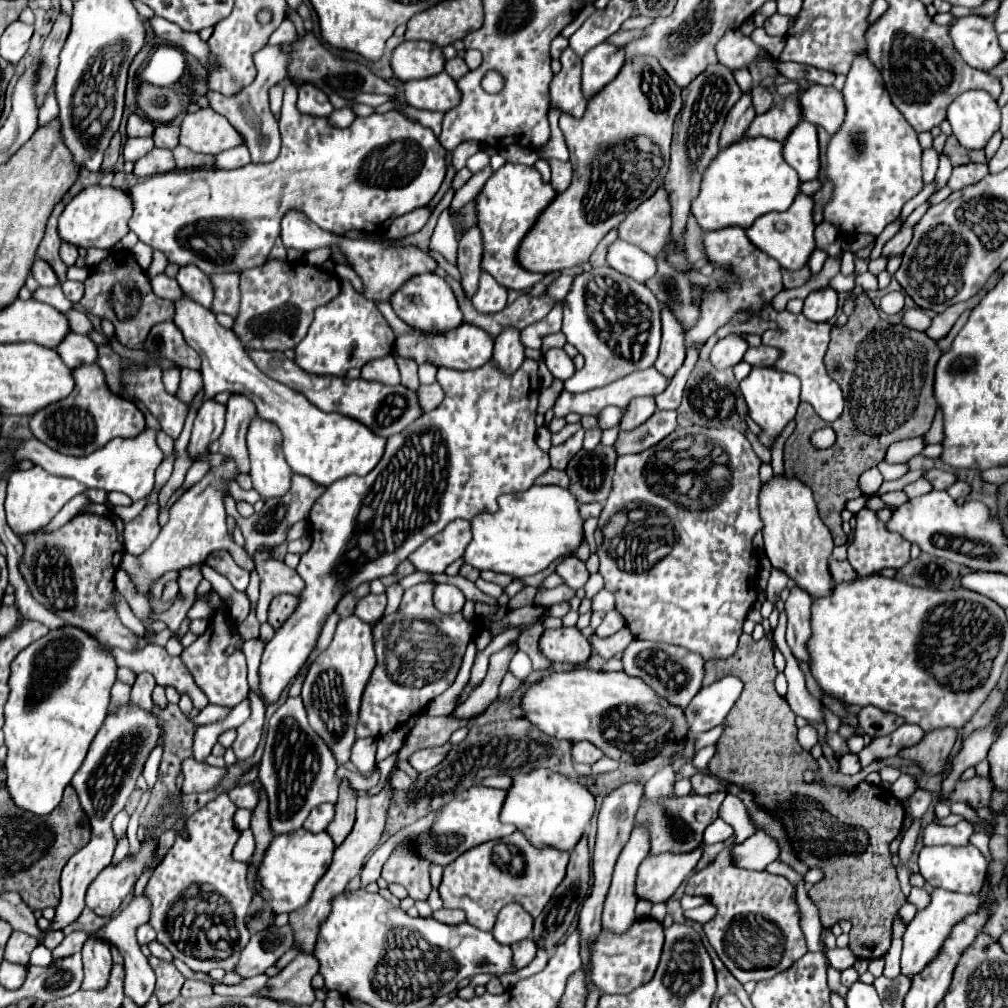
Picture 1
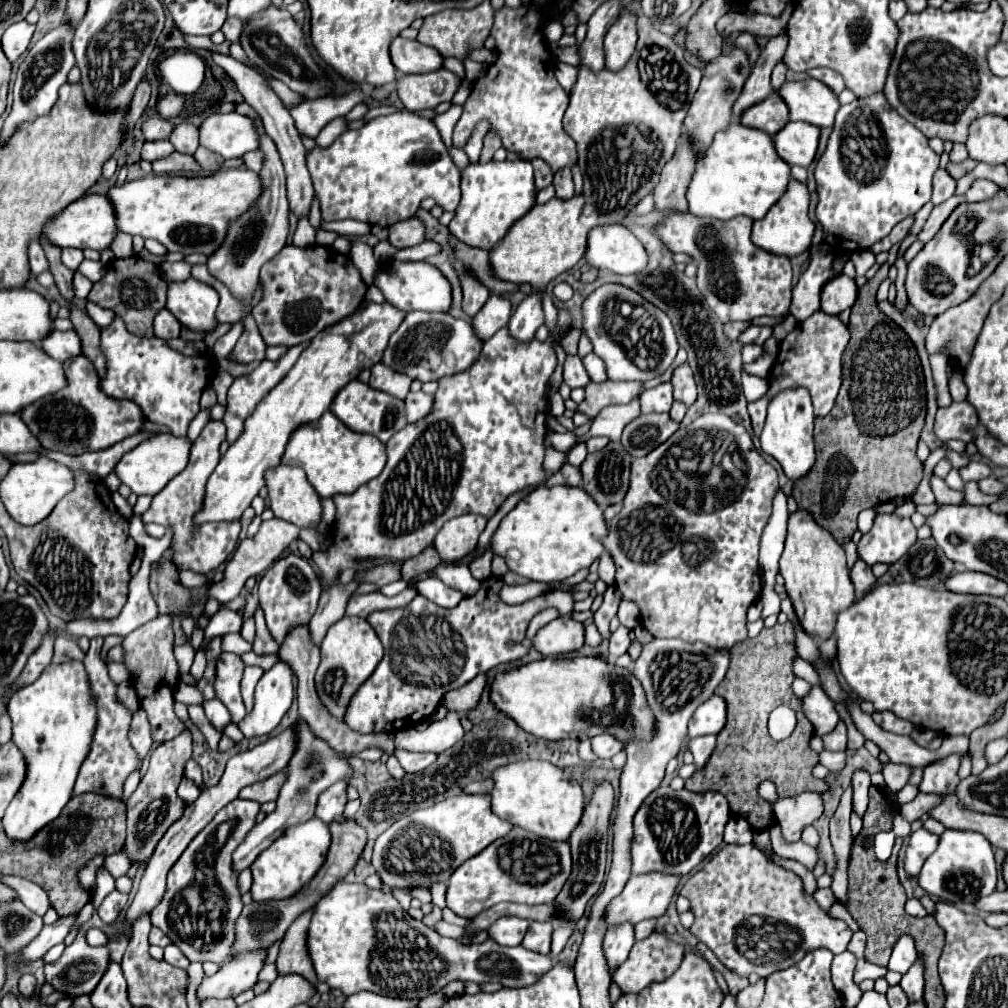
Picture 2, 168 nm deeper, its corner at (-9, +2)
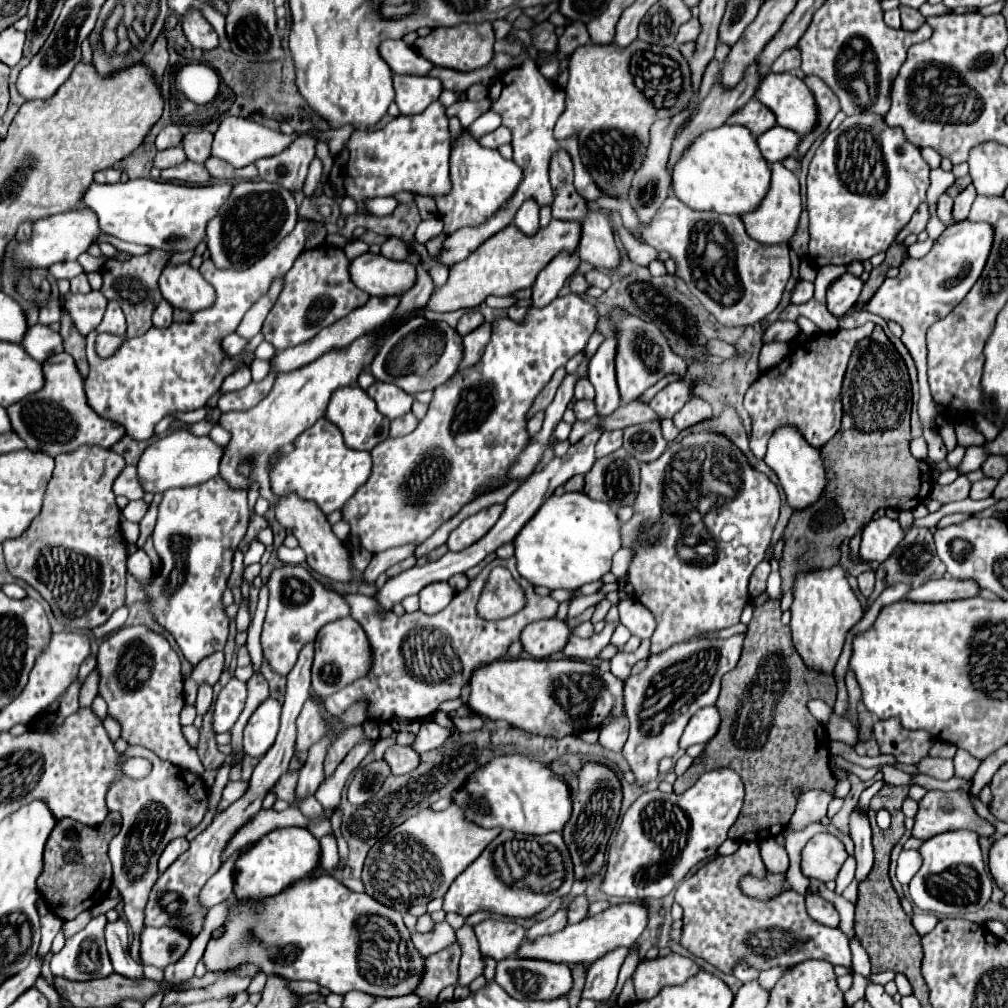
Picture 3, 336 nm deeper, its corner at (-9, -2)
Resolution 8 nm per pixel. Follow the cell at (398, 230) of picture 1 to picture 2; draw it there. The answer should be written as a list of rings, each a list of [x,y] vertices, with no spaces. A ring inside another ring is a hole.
[[[413,216],[389,226],[389,242],[397,248],[417,246],[425,242],[425,224],[421,218]]]

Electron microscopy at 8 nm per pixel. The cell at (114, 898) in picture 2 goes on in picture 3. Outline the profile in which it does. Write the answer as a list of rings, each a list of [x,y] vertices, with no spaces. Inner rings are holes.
[[[123,920],[107,922],[105,940],[113,970],[125,978],[135,978],[137,982],[143,978],[143,966],[133,962],[129,954],[129,930]]]

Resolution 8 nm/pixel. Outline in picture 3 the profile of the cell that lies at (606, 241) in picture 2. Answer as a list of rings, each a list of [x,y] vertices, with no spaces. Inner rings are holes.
[[[587,210],[581,220],[581,242],[577,246],[581,260],[593,268],[615,268],[619,264],[619,250],[613,238],[609,218],[599,210]]]

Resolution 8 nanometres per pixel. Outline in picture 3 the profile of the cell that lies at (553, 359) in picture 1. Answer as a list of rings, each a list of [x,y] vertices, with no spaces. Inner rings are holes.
[[[587,378],[577,382],[577,386],[575,386],[575,398],[577,400],[583,400],[583,398],[593,400],[595,398],[595,390],[593,390],[593,386],[591,386],[591,382]]]

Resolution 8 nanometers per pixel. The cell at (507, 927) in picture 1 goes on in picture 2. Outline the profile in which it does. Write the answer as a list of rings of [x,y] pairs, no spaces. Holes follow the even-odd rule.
[[[503,916],[489,928],[489,936],[495,938],[501,946],[519,946],[527,928],[529,920],[519,916]]]

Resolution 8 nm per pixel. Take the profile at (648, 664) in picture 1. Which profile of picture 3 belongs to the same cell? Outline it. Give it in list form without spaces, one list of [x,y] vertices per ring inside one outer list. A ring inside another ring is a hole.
[[[735,634],[727,640],[689,640],[675,644],[661,654],[655,654],[649,658],[649,666],[641,674],[629,676],[623,696],[631,730],[623,746],[623,754],[629,760],[639,784],[655,780],[659,760],[673,756],[679,750],[679,738],[689,718],[697,710],[717,702],[721,678],[735,668],[741,656],[741,648],[741,634]]]

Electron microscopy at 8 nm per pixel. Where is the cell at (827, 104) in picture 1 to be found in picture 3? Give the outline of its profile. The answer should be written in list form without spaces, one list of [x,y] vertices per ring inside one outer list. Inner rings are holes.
[[[769,72],[755,92],[755,98],[773,110],[779,126],[793,132],[807,134],[815,128],[817,108],[811,90],[805,82],[789,72]]]

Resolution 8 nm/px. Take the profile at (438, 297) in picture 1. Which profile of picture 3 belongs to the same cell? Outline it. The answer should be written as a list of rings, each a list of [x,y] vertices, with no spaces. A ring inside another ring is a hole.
[[[365,252],[351,260],[349,274],[353,284],[371,296],[403,294],[415,284],[415,266],[409,262],[395,262],[381,254]]]

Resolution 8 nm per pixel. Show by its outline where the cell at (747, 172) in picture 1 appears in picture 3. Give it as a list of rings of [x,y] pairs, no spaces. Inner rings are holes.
[[[721,126],[701,132],[689,150],[673,166],[673,194],[693,210],[715,210],[719,214],[747,214],[755,210],[769,190],[771,172],[761,156],[757,140],[745,126]]]

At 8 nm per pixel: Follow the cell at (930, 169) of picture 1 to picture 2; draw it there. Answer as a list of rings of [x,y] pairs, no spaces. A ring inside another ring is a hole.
[[[939,168],[933,176],[933,198],[931,198],[931,202],[941,204],[947,198],[951,198],[953,192],[955,192],[955,180],[947,174],[945,168]]]

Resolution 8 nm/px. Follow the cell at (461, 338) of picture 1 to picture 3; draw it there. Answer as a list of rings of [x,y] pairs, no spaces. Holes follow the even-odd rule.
[[[413,318],[399,330],[395,330],[389,338],[385,338],[369,370],[375,376],[375,380],[395,384],[397,388],[415,396],[421,390],[435,390],[437,386],[445,384],[445,380],[449,380],[455,374],[463,358],[461,352],[463,352],[463,338],[457,336],[457,330],[453,330],[449,324],[429,322],[425,318]]]

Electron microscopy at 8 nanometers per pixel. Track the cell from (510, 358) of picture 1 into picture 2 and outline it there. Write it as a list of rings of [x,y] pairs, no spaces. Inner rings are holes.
[[[529,294],[513,312],[507,328],[511,338],[519,342],[531,342],[541,324],[543,324],[541,298],[537,298],[537,294]]]

